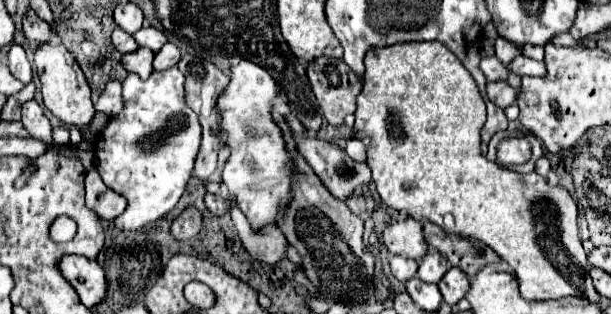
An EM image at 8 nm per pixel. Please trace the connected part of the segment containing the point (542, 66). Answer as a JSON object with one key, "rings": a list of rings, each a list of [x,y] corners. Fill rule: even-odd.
{"rings":[[[518,55],[518,57],[512,61],[510,69],[512,69],[514,73],[518,73],[520,77],[522,77],[522,75],[534,75],[534,77],[544,77],[544,75],[546,75],[546,63],[544,63],[544,61],[530,59],[530,57],[526,57],[526,55]]]}

